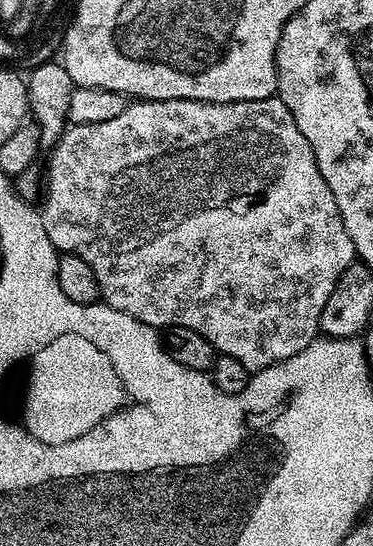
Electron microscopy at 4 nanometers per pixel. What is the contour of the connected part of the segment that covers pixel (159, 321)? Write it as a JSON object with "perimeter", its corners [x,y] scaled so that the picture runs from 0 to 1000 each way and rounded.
{"perimeter":[[[735,176],[735,178],[727,178],[727,179],[708,179],[708,181],[705,181],[705,183],[641,183],[641,185],[638,185],[638,187],[536,187],[536,185],[534,185],[534,183],[426,183],[426,185],[424,185],[424,187],[391,187],[391,185],[386,185],[386,183],[367,183],[367,185],[359,185],[359,187],[357,187],[357,189],[354,189],[354,190],[346,190],[346,192],[338,192],[338,198],[335,198],[335,201],[332,201],[332,203],[330,203],[330,205],[319,205],[319,212],[308,212],[308,214],[303,214],[303,216],[300,216],[300,218],[298,218],[298,220],[276,220],[276,227],[223,227],[223,229],[220,229],[220,231],[198,231],[198,229],[188,229],[188,231],[185,231],[185,233],[182,233],[182,236],[177,236],[177,240],[174,240],[174,244],[172,244],[172,245],[166,245],[166,247],[164,247],[164,255],[161,255],[161,256],[155,256],[155,260],[150,260],[150,264],[147,264],[147,266],[145,266],[145,267],[142,267],[142,269],[139,269],[139,271],[137,271],[137,273],[134,273],[134,275],[131,275],[131,277],[129,277],[129,282],[131,282],[131,313],[129,313],[129,311],[126,311],[126,310],[123,310],[123,311],[121,311],[121,313],[118,313],[118,319],[115,319],[115,364],[118,364],[118,363],[121,363],[121,372],[115,372],[115,374],[113,374],[113,372],[107,372],[107,377],[105,377],[105,383],[107,383],[107,386],[110,386],[110,401],[113,401],[113,403],[115,403],[115,418],[126,418],[126,432],[129,432],[129,434],[131,434],[131,438],[134,438],[134,440],[137,440],[137,447],[139,447],[139,449],[142,449],[142,452],[147,452],[147,454],[150,454],[150,458],[155,458],[155,462],[161,462],[161,463],[164,463],[164,465],[198,465],[198,467],[201,467],[201,469],[212,469],[212,471],[214,471],[214,473],[220,473],[220,474],[223,474],[223,476],[233,476],[233,484],[244,484],[244,498],[255,498],[255,513],[265,513],[265,527],[268,527],[268,529],[271,529],[271,546],[273,546],[273,548],[276,548],[276,551],[279,551],[279,555],[282,555],[282,559],[284,559],[284,560],[295,560],[295,562],[298,562],[298,564],[308,564],[308,566],[311,566],[311,568],[316,568],[316,570],[319,570],[319,571],[340,571],[340,579],[362,579],[362,586],[383,586],[383,593],[394,593],[394,595],[397,595],[397,597],[416,597],[416,599],[424,599],[424,601],[450,601],[450,599],[456,599],[456,597],[488,597],[488,599],[491,599],[491,601],[523,601],[523,608],[534,608],[534,615],[555,615],[555,623],[566,623],[566,630],[568,630],[568,632],[571,632],[571,636],[574,636],[574,637],[576,637],[576,639],[579,639],[579,641],[582,641],[582,645],[584,645],[584,650],[595,650],[595,648],[606,648],[606,650],[609,650],[609,652],[619,652],[619,654],[622,654],[622,656],[627,656],[627,658],[630,658],[630,659],[641,659],[641,667],[651,667],[651,674],[662,674],[662,676],[665,676],[665,678],[668,678],[668,679],[670,679],[670,681],[686,681],[686,679],[694,679],[694,678],[702,678],[702,676],[705,676],[705,674],[716,674],[716,672],[718,672],[718,670],[724,670],[724,668],[727,668],[727,667],[737,667],[737,665],[740,665],[740,663],[756,663],[756,661],[759,661],[759,659],[769,659],[769,652],[791,652],[791,645],[812,645],[812,637],[823,637],[823,636],[826,636],[826,634],[831,634],[831,632],[834,632],[834,630],[836,630],[836,628],[839,628],[839,623],[842,623],[842,619],[847,619],[847,617],[853,617],[853,612],[855,612],[855,579],[866,579],[866,564],[877,564],[877,548],[882,548],[882,544],[887,544],[887,535],[898,535],[898,520],[909,520],[909,505],[920,505],[920,498],[922,498],[922,496],[925,496],[925,495],[928,495],[928,491],[933,491],[933,489],[936,489],[936,485],[938,485],[938,484],[941,484],[941,482],[946,482],[946,478],[952,478],[952,474],[954,474],[954,473],[957,473],[957,463],[954,463],[954,462],[952,462],[952,454],[949,454],[949,452],[946,452],[946,449],[944,449],[944,447],[941,447],[941,432],[930,432],[930,418],[920,418],[920,396],[909,396],[909,381],[906,381],[906,379],[903,379],[903,375],[901,375],[901,374],[898,374],[898,359],[887,359],[887,344],[877,344],[877,330],[866,330],[866,315],[855,315],[855,300],[845,300],[845,278],[834,278],[834,264],[823,264],[823,249],[812,249],[812,242],[802,242],[802,227],[791,227],[791,212],[780,212],[780,205],[777,205],[777,203],[775,203],[775,200],[772,200],[772,198],[769,198],[769,190],[759,190],[759,183],[756,183],[756,181],[753,181],[753,178],[748,178],[748,176]]]}

